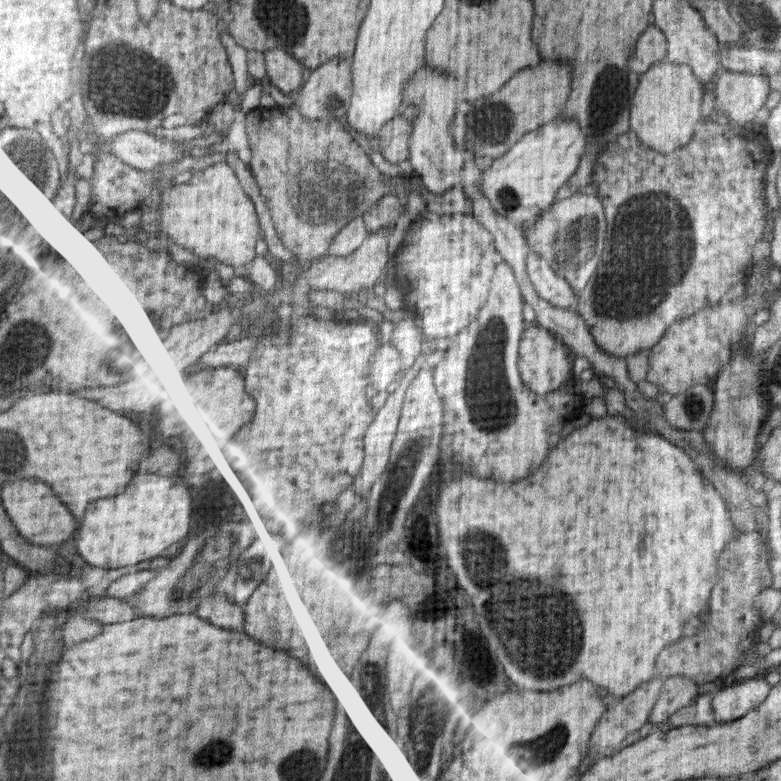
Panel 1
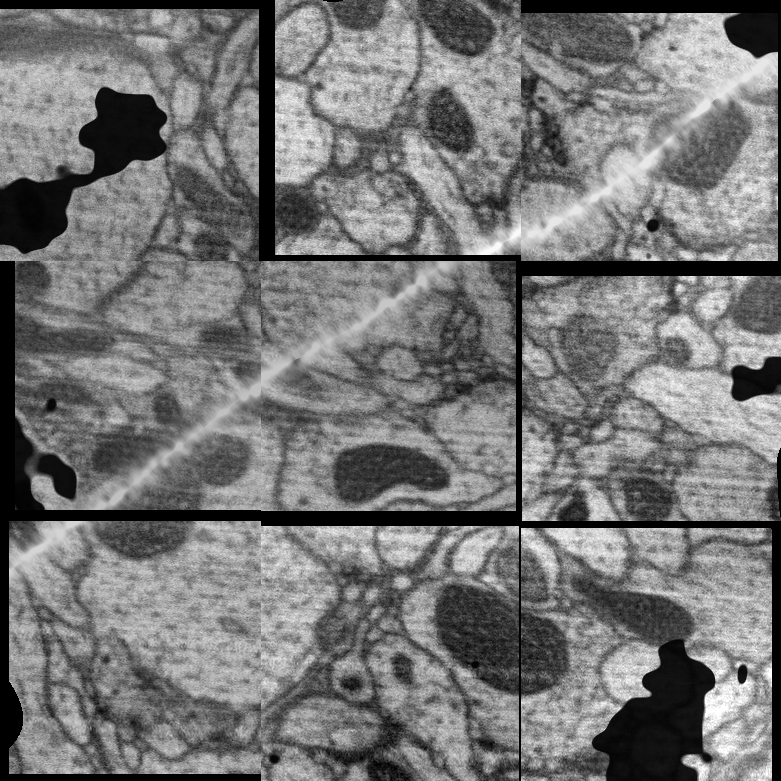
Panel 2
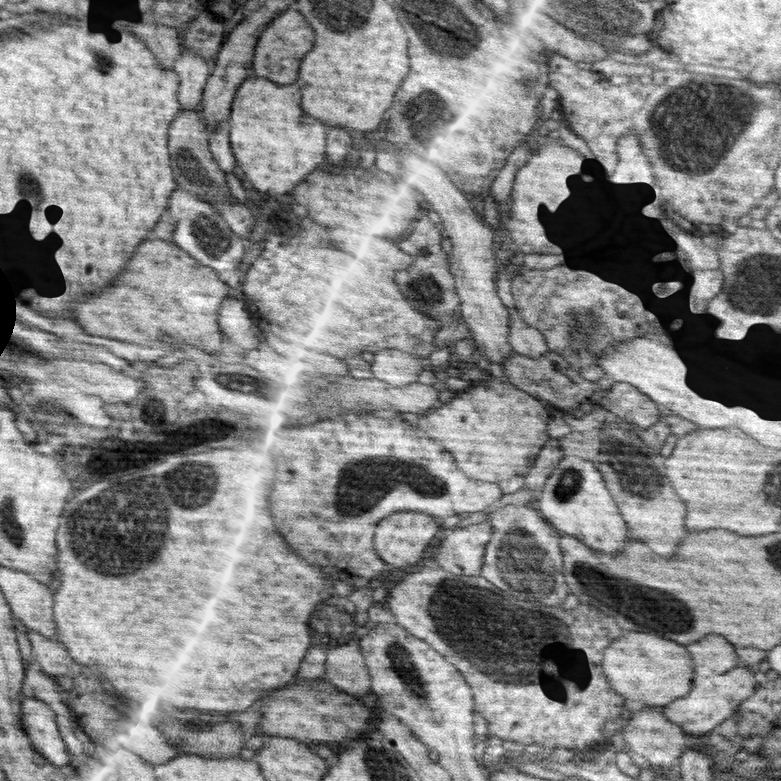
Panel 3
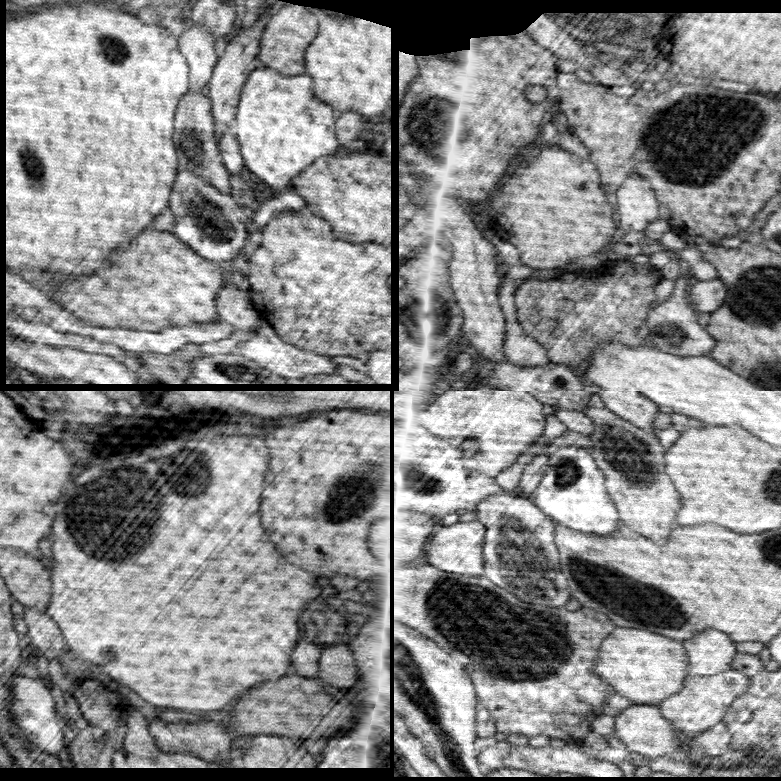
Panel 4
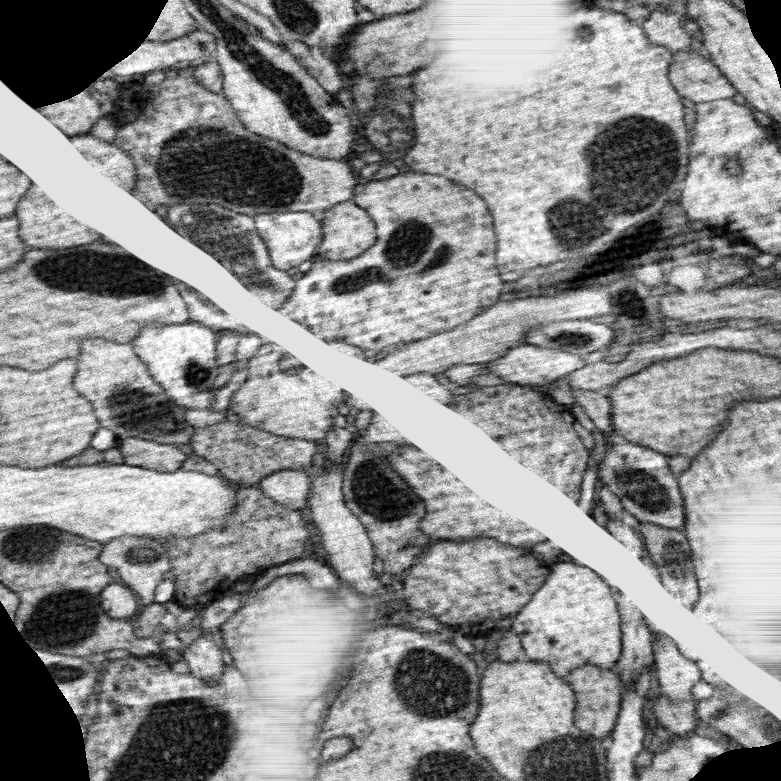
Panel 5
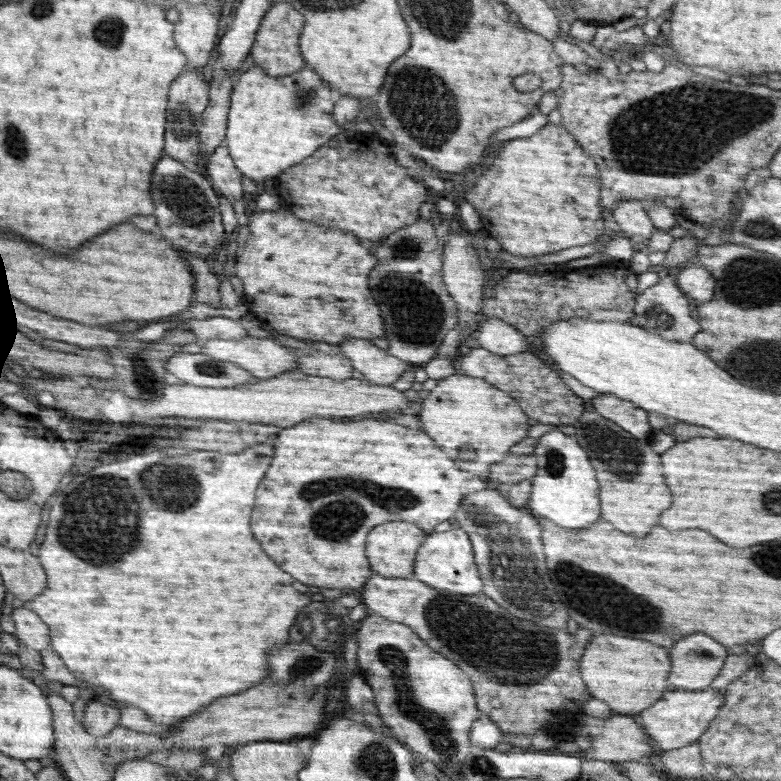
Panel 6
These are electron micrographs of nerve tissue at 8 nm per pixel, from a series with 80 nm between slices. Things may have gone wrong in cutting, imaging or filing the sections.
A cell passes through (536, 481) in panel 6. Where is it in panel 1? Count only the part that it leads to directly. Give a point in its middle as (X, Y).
(521, 184)

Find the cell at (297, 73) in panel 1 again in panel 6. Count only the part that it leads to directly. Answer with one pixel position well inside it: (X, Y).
(699, 284)

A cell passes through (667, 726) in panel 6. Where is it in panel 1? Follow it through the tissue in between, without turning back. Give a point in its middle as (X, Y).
(688, 38)

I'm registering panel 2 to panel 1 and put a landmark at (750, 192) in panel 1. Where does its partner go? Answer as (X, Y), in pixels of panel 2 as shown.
(562, 754)

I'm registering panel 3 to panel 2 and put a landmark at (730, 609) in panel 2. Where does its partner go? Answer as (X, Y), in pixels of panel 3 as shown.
(737, 601)

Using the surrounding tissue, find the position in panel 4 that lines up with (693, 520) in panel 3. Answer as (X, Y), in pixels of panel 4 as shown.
(693, 517)

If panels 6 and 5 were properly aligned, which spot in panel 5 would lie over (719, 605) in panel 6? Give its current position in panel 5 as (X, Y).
(0, 304)

